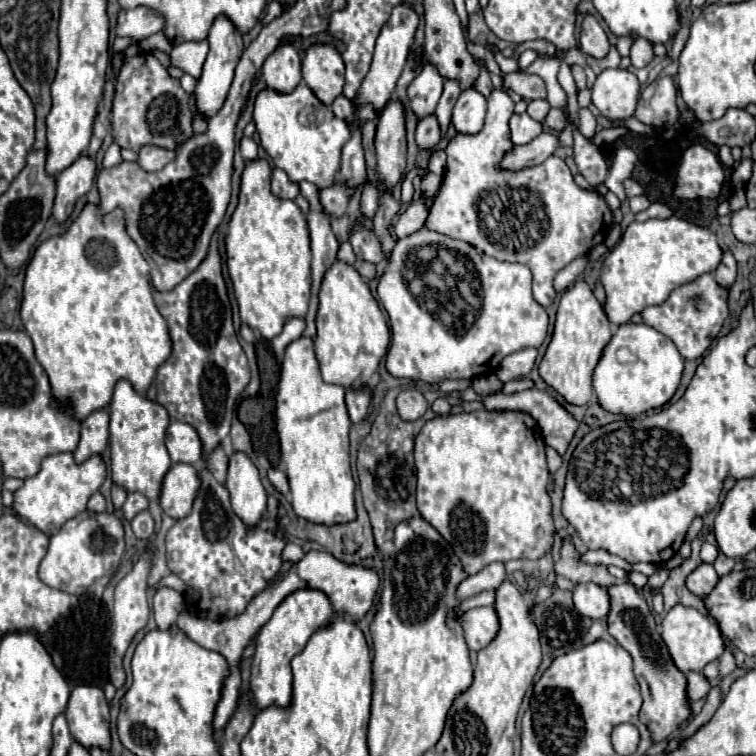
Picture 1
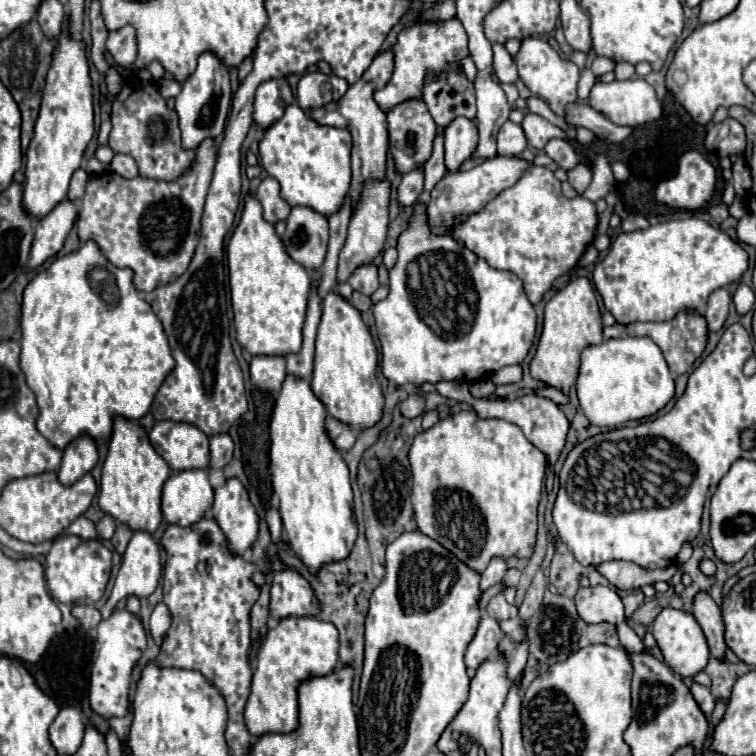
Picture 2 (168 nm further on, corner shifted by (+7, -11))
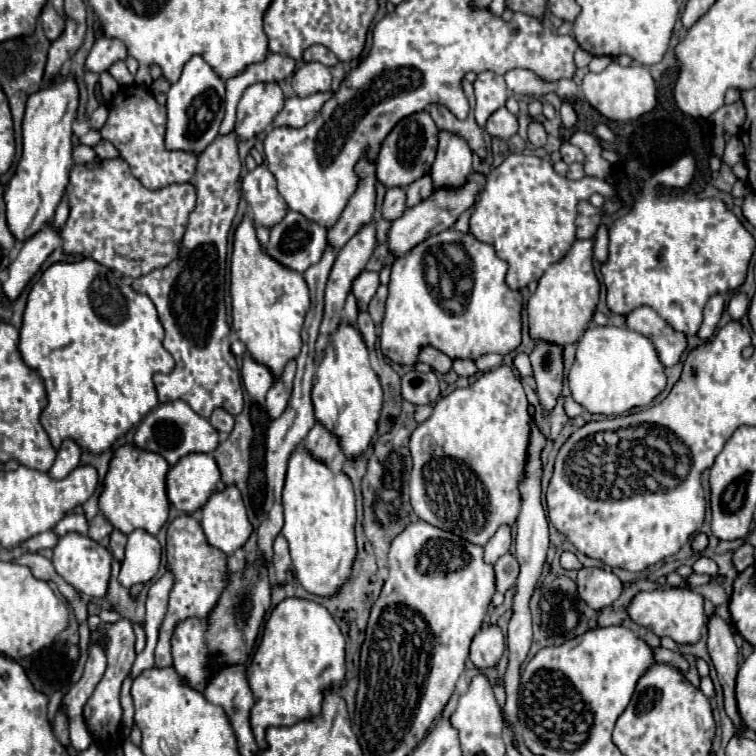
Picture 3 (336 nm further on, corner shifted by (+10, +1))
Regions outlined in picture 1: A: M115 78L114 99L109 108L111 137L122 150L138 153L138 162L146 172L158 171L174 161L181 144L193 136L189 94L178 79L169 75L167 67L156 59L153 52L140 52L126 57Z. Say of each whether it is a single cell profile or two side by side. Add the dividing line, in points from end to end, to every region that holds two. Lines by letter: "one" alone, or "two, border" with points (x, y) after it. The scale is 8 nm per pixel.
A: two, border (181, 143), (178, 142), (171, 148), (145, 144), (136, 151)

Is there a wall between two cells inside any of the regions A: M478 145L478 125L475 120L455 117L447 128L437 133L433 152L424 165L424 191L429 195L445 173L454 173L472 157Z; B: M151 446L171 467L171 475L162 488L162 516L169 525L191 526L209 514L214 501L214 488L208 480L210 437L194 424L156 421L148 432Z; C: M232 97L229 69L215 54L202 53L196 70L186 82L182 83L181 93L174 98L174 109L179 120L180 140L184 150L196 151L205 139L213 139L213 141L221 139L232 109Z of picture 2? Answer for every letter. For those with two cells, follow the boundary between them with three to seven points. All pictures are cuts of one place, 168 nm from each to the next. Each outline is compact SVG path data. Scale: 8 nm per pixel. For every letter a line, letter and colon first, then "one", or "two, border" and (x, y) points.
A: two, border (443, 131), (443, 162), (447, 171)
B: two, border (208, 469), (191, 468), (172, 473)
C: one

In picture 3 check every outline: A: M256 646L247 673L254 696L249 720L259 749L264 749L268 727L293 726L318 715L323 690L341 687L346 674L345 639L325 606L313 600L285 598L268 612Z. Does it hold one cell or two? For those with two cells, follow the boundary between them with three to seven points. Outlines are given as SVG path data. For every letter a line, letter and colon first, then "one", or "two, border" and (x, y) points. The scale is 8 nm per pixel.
A: one

